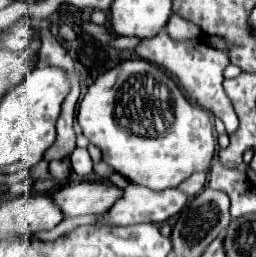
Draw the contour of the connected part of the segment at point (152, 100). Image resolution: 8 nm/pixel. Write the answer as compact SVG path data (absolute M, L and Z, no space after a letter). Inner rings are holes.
M128 59L100 75L80 101L76 119L116 173L154 191L178 187L192 173L208 171L218 149L210 113L192 105L170 75L144 59Z

